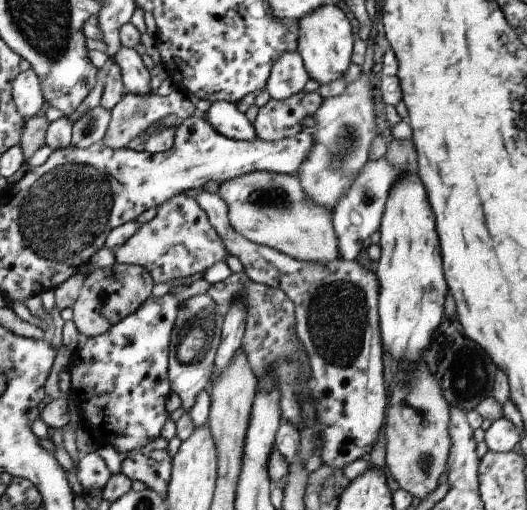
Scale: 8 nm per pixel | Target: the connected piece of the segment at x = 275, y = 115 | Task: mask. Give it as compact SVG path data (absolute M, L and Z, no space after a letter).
M303 89L283 100L270 98L258 108L251 123L257 139L280 141L302 132L301 122L306 116L313 115L322 100L317 91L307 92Z

